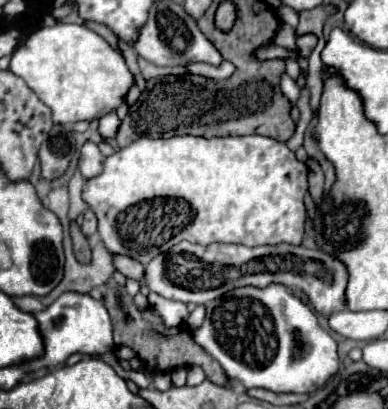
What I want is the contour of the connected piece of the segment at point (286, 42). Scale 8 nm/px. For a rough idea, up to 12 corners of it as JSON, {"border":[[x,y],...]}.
{"border":[[282,22],[274,44],[294,48],[294,30]]}

